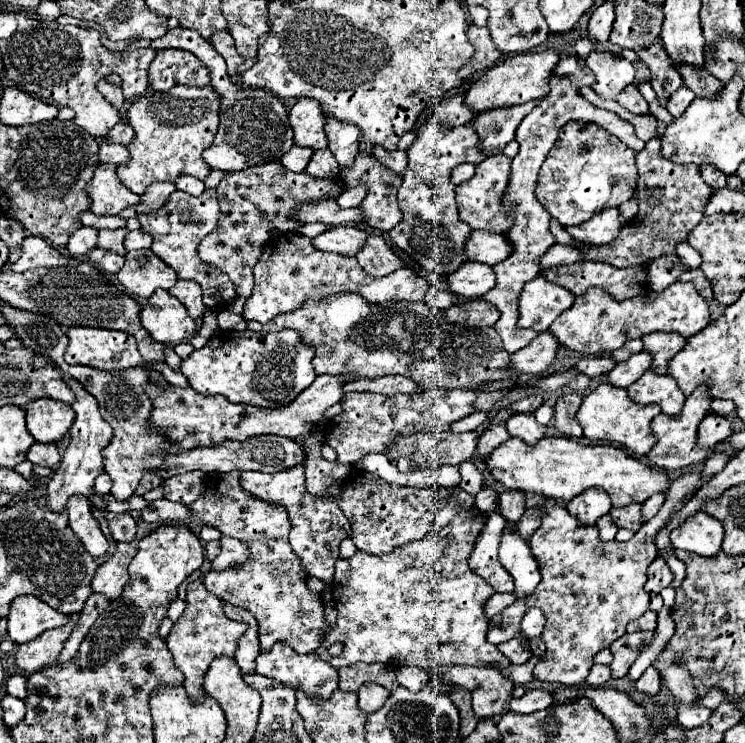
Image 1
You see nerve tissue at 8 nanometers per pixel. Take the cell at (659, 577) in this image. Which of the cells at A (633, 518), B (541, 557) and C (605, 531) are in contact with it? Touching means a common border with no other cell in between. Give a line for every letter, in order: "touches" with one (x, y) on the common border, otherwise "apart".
A: apart
B: touches (647, 577)
C: apart

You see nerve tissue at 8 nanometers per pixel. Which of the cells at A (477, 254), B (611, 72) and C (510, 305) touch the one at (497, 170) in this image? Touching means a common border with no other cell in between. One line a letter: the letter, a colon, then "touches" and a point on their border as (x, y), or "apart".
A: touches (489, 230)
B: apart
C: touches (501, 199)

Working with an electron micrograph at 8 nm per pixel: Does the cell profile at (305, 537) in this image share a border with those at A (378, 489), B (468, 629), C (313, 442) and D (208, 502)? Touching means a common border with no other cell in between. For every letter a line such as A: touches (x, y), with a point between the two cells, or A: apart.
A: touches (342, 510)
B: touches (333, 572)
C: touches (306, 487)
D: touches (288, 518)

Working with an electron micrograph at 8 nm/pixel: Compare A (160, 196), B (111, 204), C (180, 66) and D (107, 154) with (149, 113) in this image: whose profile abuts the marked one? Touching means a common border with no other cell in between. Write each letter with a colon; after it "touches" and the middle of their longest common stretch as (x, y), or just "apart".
A: touches (154, 182)
B: touches (124, 184)
C: touches (180, 85)
D: touches (127, 160)

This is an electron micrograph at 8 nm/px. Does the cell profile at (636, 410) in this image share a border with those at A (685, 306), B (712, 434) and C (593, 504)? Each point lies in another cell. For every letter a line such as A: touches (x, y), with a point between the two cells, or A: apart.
A: apart
B: apart
C: apart

